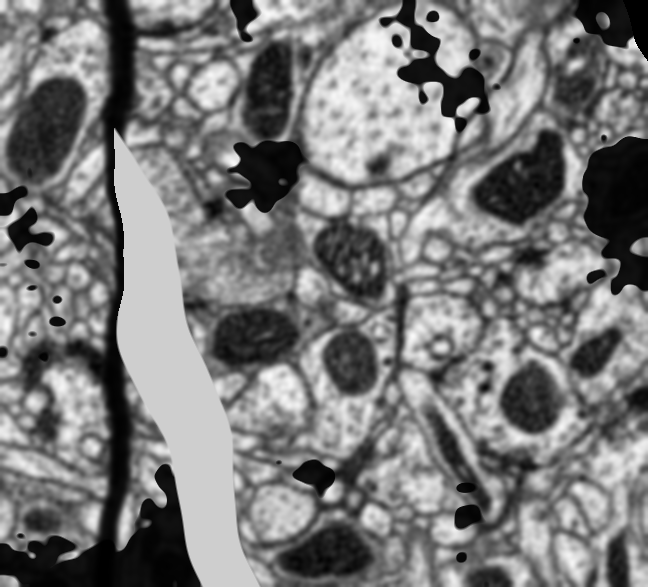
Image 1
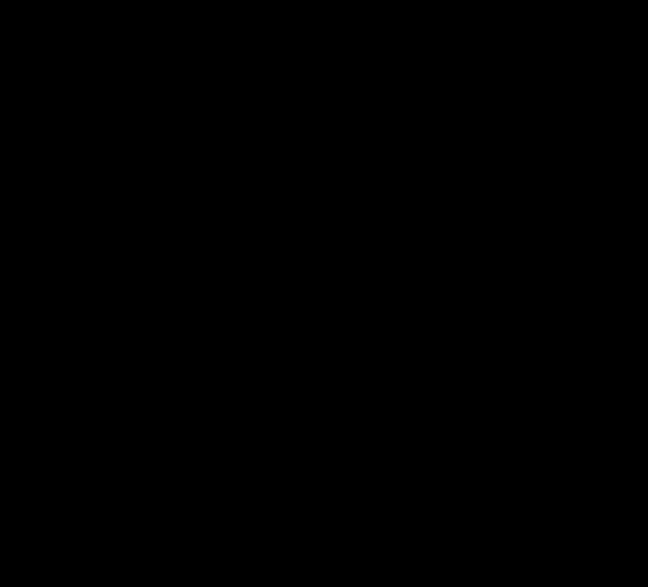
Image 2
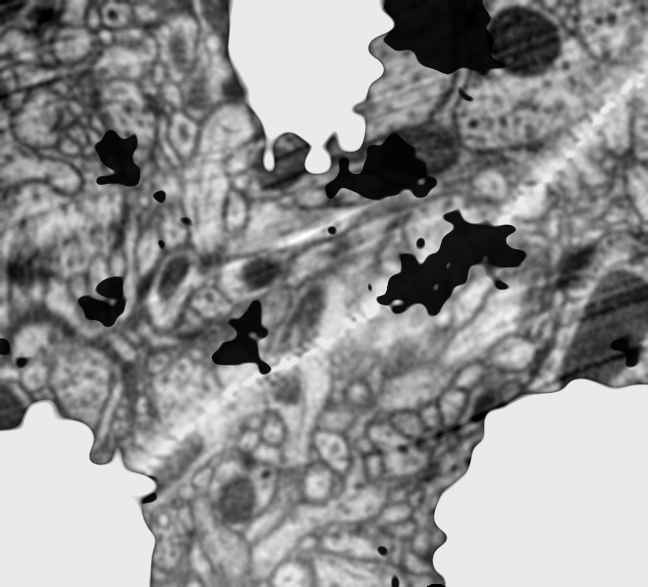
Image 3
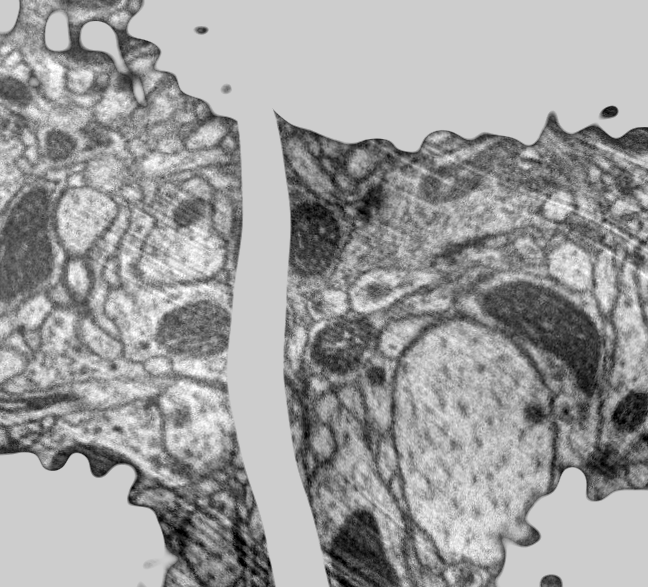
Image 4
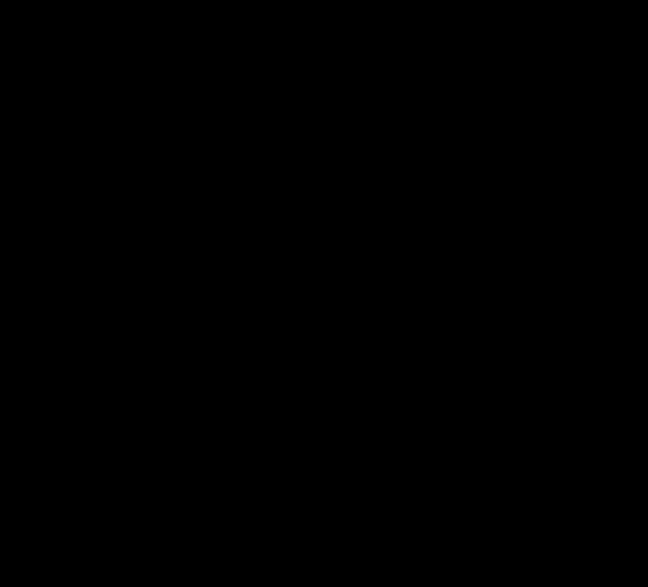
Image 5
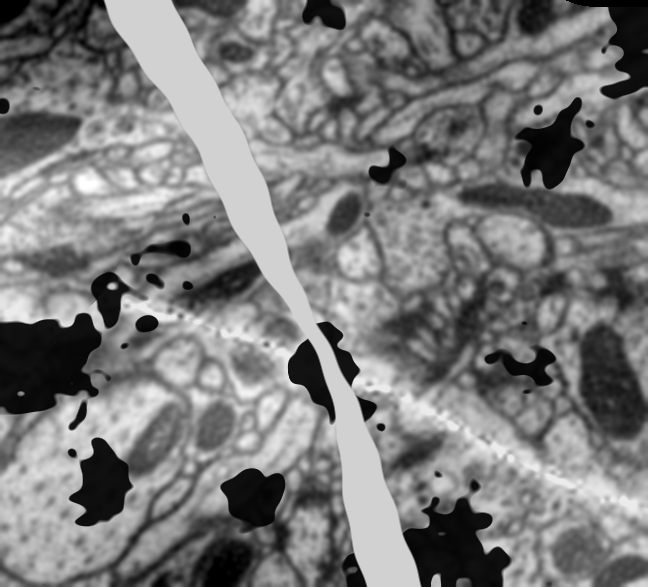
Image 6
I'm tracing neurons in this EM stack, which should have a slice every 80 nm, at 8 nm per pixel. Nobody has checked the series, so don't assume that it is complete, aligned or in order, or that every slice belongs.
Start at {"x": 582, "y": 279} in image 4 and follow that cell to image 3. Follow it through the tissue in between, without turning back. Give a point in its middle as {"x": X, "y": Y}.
{"x": 490, "y": 183}

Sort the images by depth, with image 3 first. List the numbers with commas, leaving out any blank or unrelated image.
3, 6, 1, 4

